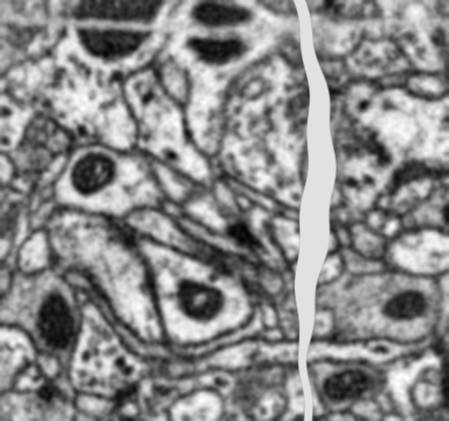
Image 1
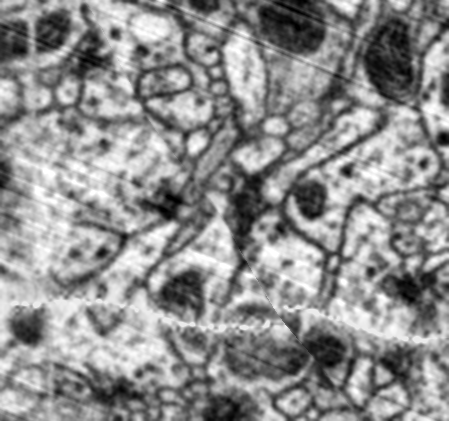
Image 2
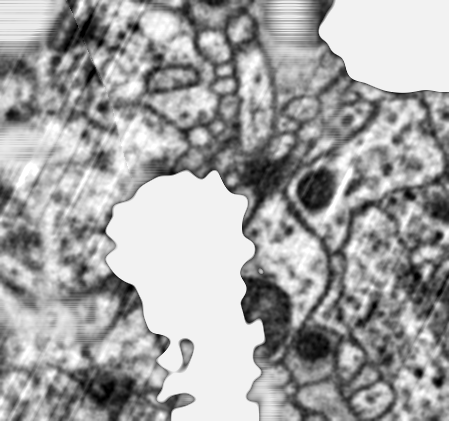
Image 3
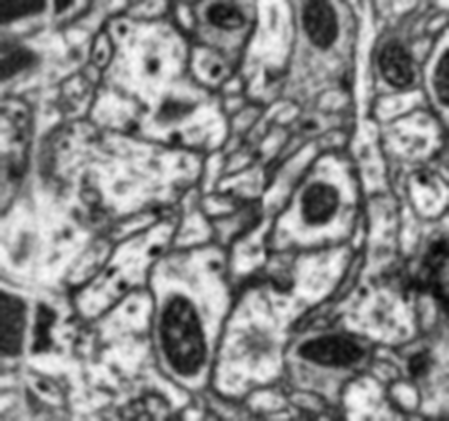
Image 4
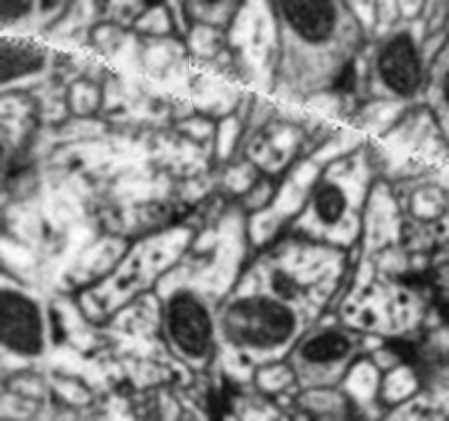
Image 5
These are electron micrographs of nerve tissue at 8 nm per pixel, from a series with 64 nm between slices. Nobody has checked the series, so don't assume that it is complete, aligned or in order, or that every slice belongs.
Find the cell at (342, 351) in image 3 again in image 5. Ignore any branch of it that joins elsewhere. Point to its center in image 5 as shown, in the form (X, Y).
(362, 382)

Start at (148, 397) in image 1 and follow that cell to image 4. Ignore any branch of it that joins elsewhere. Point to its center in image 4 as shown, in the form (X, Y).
(415, 236)

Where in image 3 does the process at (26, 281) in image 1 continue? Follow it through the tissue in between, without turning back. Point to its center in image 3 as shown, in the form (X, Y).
(312, 358)

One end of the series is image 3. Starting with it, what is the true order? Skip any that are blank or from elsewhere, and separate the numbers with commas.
3, 2, 5, 4, 1

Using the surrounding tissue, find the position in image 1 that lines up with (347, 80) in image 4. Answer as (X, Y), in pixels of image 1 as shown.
(343, 333)

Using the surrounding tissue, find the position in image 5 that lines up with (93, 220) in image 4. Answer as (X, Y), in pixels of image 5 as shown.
(103, 215)

